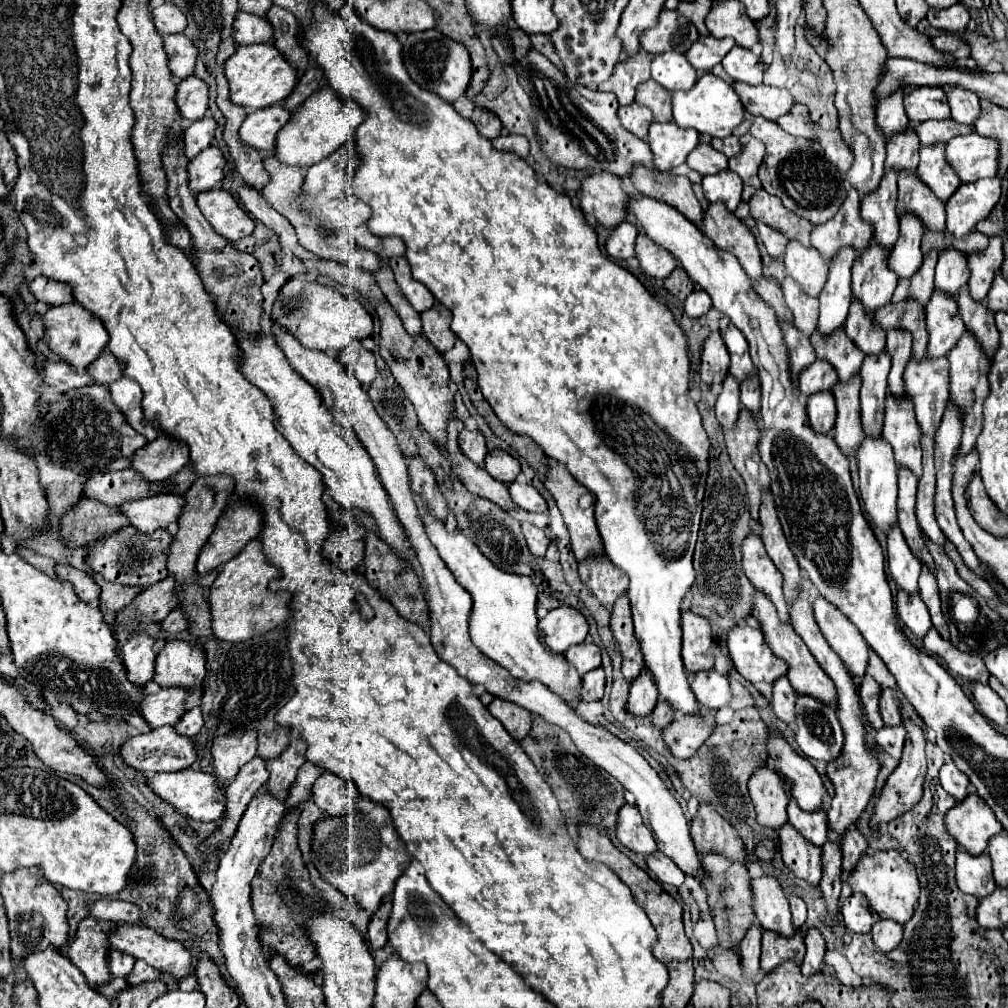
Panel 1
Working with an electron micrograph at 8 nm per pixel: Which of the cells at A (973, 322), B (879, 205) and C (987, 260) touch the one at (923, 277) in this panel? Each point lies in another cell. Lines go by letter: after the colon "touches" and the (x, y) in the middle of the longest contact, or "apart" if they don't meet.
A: apart
B: apart
C: apart

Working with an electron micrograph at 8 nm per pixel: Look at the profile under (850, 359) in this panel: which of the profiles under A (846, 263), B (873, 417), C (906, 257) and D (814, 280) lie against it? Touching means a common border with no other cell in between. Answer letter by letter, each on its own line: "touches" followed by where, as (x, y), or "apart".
A: touches (827, 334)
B: touches (862, 364)
C: apart
D: apart

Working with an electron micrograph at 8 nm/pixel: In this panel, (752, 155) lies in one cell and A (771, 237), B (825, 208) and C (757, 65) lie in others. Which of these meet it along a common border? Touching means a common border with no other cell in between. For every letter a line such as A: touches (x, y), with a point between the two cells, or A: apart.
A: apart
B: touches (764, 146)
C: apart

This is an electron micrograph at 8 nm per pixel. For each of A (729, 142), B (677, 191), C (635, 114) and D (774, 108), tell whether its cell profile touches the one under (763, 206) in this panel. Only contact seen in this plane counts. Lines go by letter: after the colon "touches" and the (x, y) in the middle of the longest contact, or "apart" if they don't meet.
A: apart
B: apart
C: apart
D: apart

